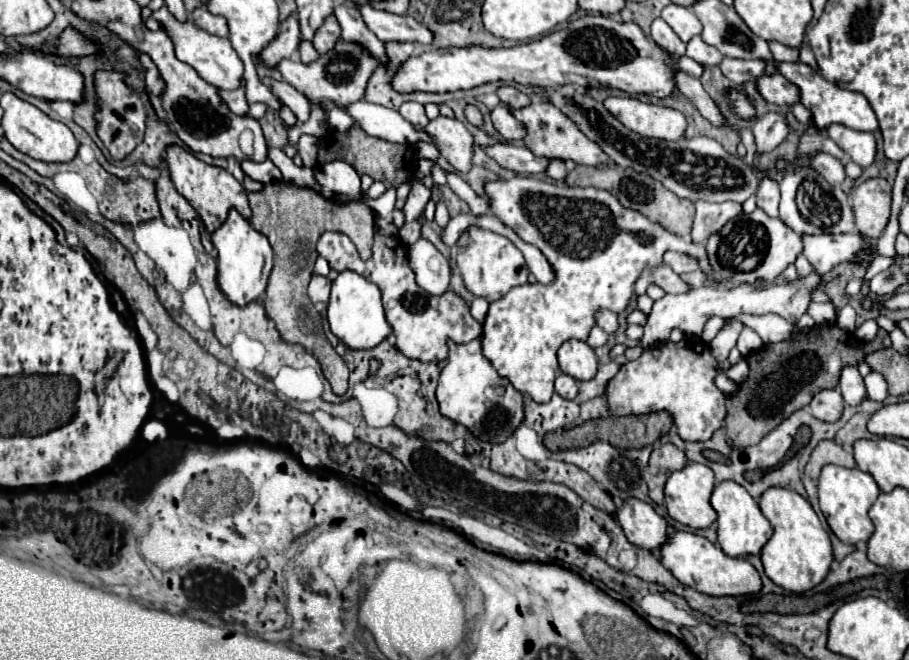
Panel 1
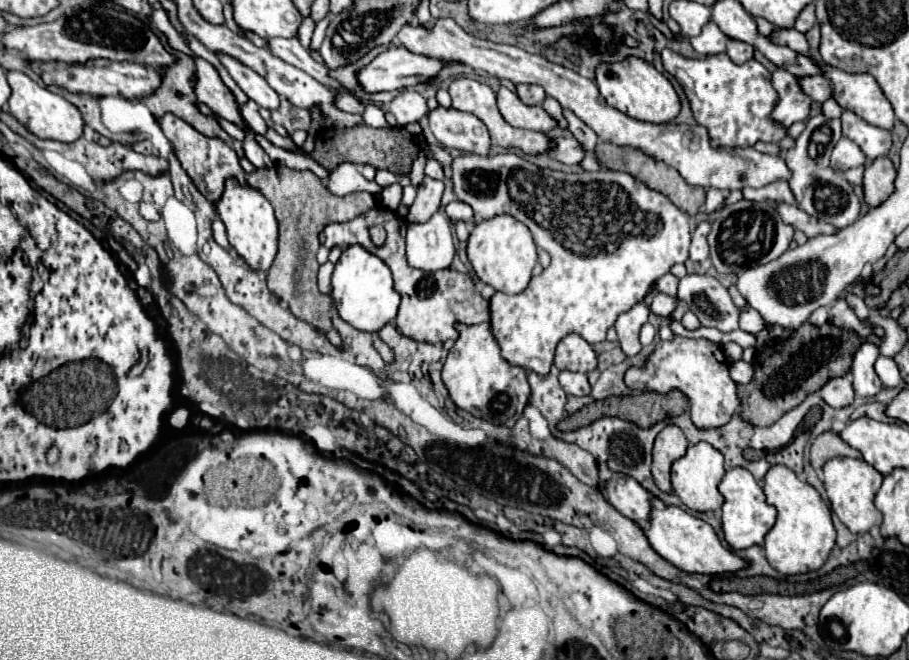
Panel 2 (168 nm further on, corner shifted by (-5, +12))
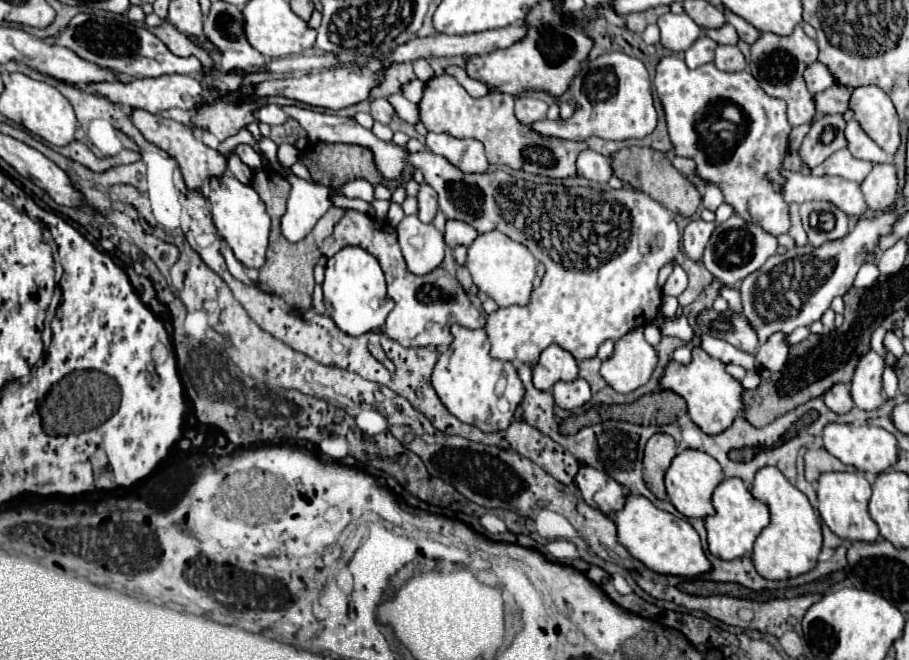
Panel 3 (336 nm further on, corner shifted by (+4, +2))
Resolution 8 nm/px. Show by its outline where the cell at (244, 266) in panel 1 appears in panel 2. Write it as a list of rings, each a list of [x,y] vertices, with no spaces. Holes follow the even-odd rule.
[[[229,178],[225,182],[223,198],[217,204],[217,214],[227,228],[229,244],[245,260],[245,264],[251,270],[267,272],[277,254],[277,220],[269,200],[261,196],[257,190],[249,186],[241,186],[235,178]]]

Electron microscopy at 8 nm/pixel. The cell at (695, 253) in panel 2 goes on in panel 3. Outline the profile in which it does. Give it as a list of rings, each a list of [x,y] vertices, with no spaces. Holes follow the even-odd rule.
[[[692,220],[682,234],[682,246],[684,252],[692,258],[692,260],[700,260],[702,252],[714,232],[716,224],[714,222],[704,222],[704,220]]]

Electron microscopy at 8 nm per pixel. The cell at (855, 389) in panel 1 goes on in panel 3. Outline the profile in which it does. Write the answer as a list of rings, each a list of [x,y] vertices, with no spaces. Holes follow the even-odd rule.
[[[870,350],[860,358],[852,378],[852,388],[850,388],[854,404],[860,410],[876,410],[884,404],[884,398],[882,398],[884,366],[886,366],[884,360],[874,350]]]

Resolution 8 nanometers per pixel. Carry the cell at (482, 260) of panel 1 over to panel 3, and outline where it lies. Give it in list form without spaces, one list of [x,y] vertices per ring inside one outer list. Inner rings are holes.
[[[492,230],[486,234],[480,234],[468,248],[468,260],[466,268],[472,274],[474,284],[480,292],[484,292],[488,298],[492,298],[498,306],[524,306],[530,300],[530,294],[534,290],[532,282],[536,278],[536,258],[532,252],[520,244],[508,238],[506,234]]]

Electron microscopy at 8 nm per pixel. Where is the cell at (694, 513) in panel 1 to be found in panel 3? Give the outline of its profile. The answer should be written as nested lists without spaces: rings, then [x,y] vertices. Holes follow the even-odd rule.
[[[684,450],[680,454],[676,454],[676,458],[672,460],[668,472],[666,472],[666,492],[670,502],[674,504],[674,508],[686,516],[686,518],[706,518],[714,514],[714,506],[712,506],[712,492],[714,488],[724,480],[724,472],[722,466],[718,464],[716,458],[712,458],[710,454],[702,452],[702,450]]]

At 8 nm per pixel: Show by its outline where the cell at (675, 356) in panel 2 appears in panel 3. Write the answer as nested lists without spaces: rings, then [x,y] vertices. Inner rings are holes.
[[[696,346],[692,350],[692,362],[688,366],[682,366],[678,362],[670,362],[662,380],[660,380],[660,388],[662,390],[672,390],[676,394],[680,394],[686,404],[688,404],[688,412],[690,418],[696,426],[700,426],[706,434],[720,434],[724,432],[736,418],[736,414],[742,410],[742,384],[732,378],[726,372],[726,364],[708,356],[700,346]]]

